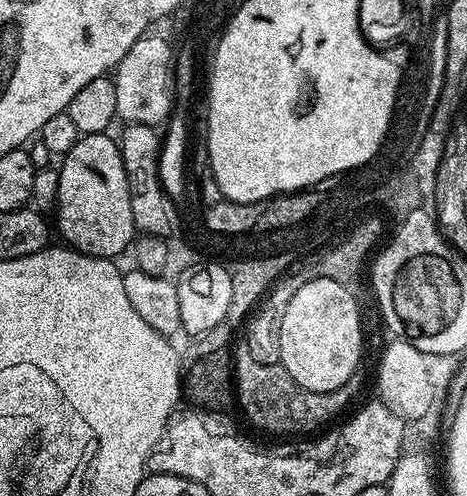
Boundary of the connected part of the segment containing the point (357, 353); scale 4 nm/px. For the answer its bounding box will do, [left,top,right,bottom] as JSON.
[280,279,361,391]

